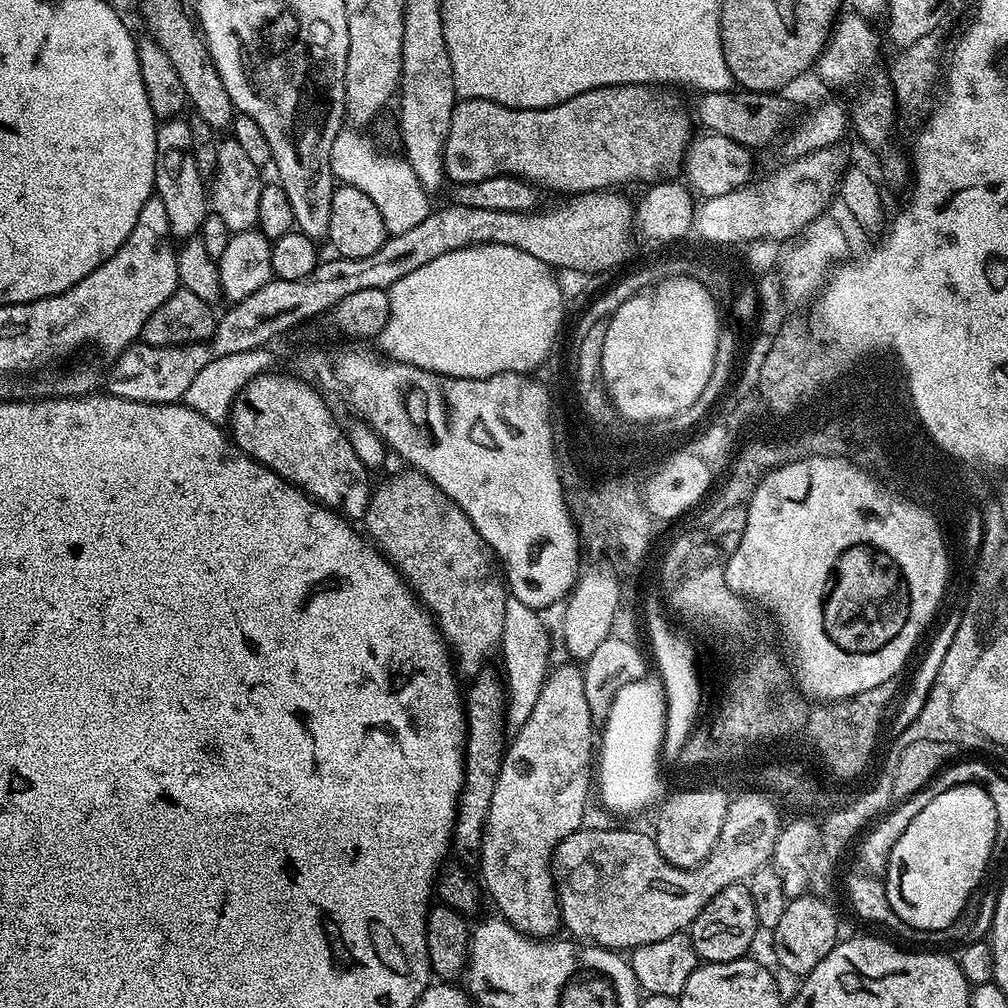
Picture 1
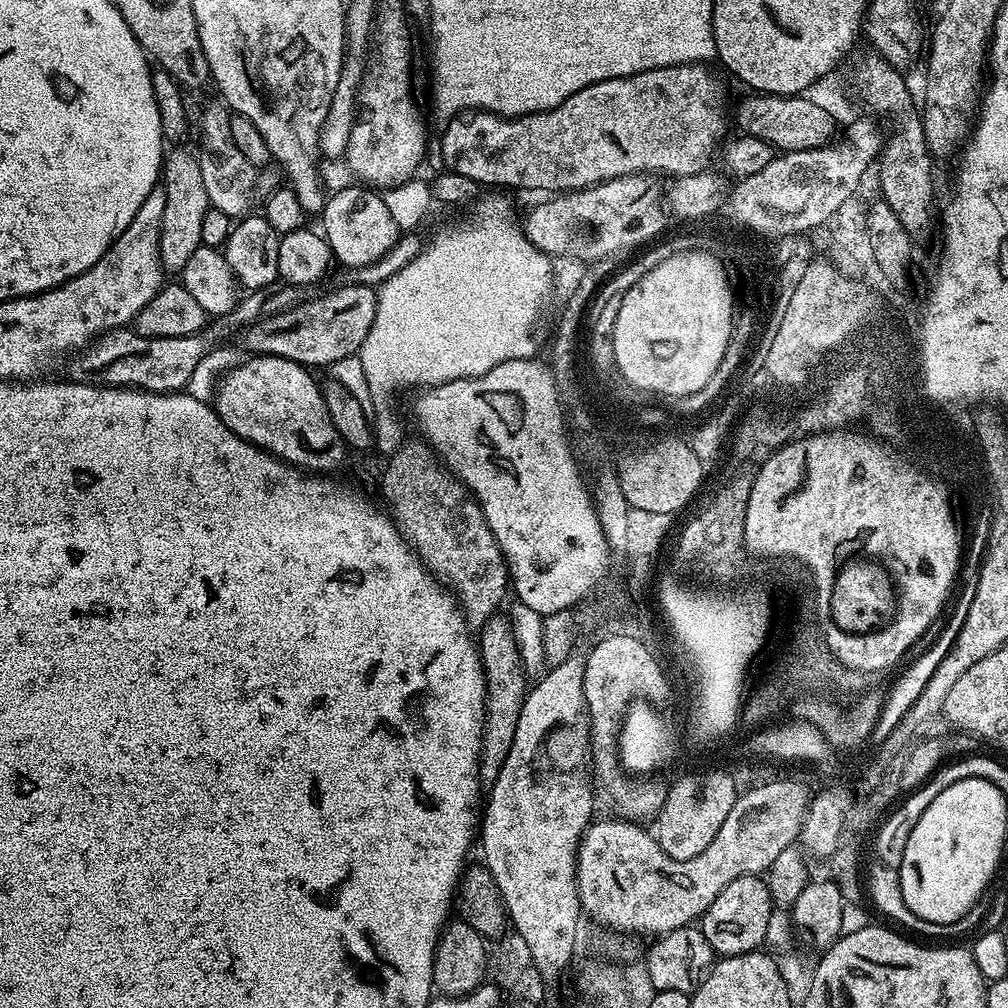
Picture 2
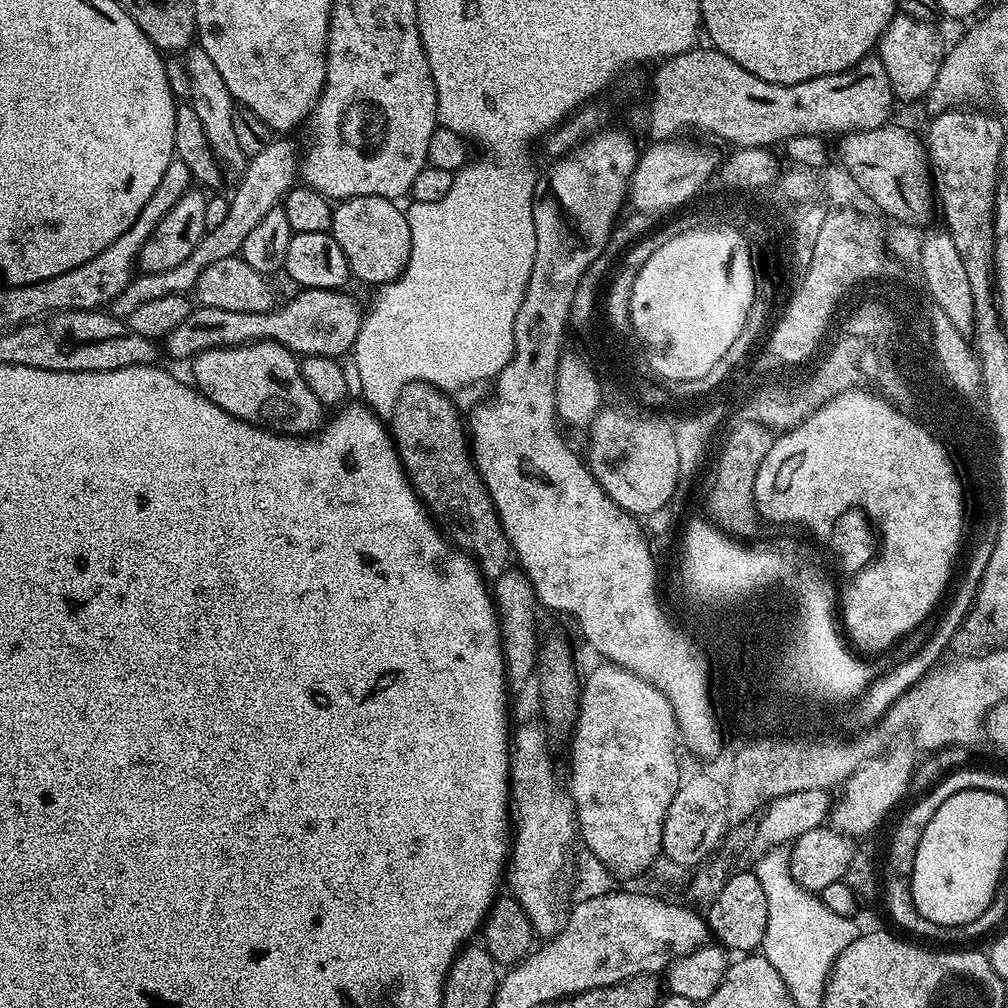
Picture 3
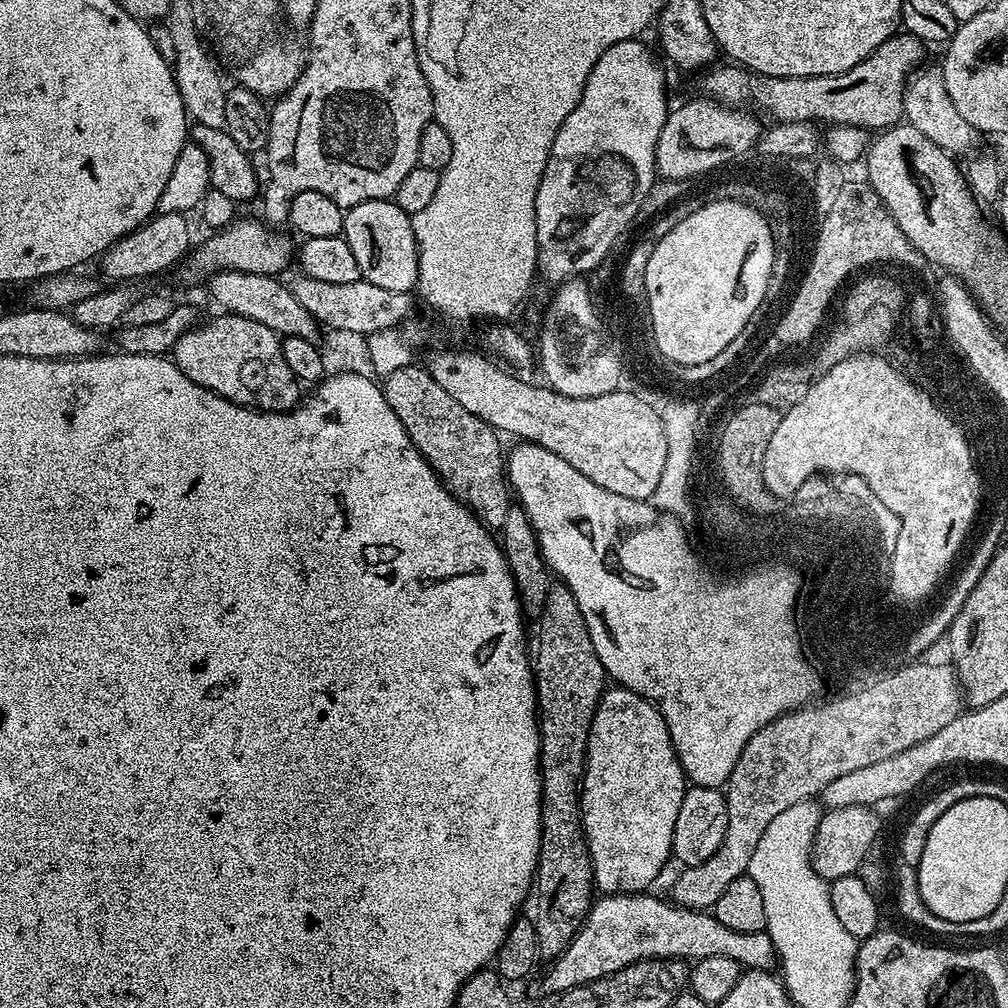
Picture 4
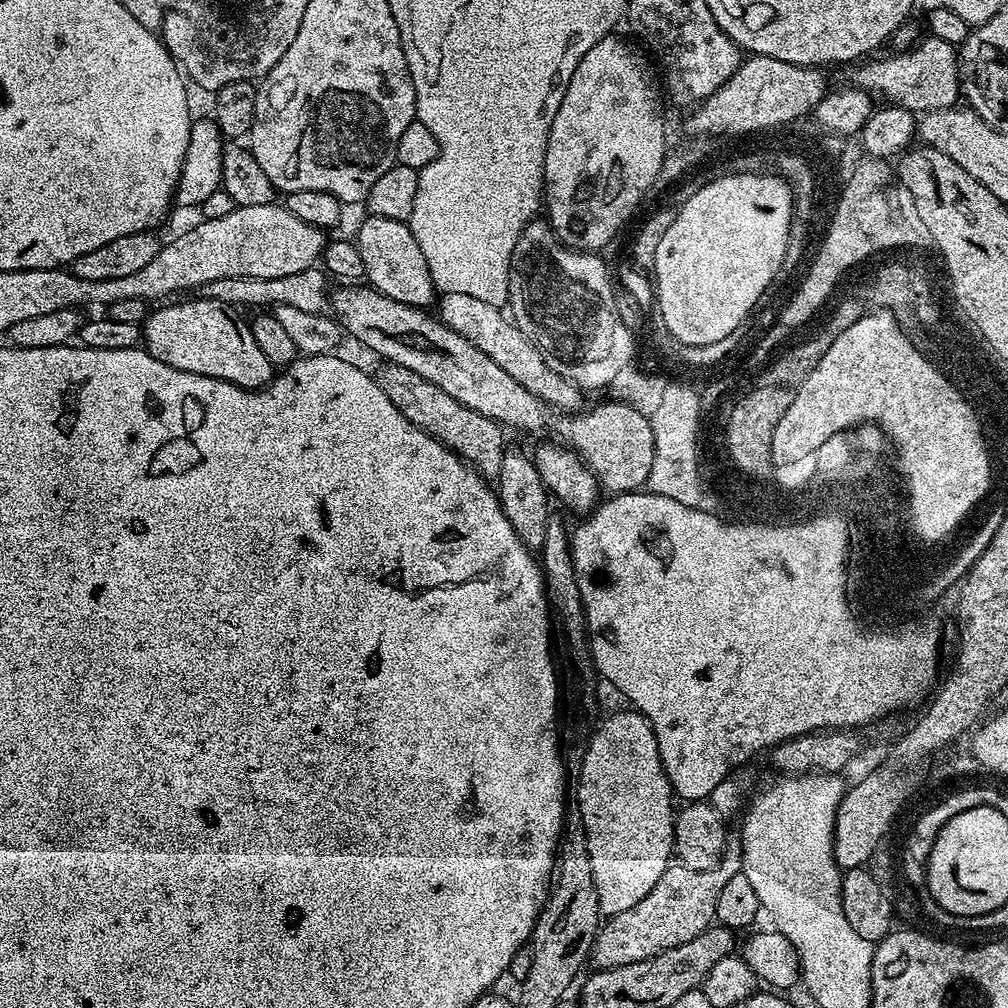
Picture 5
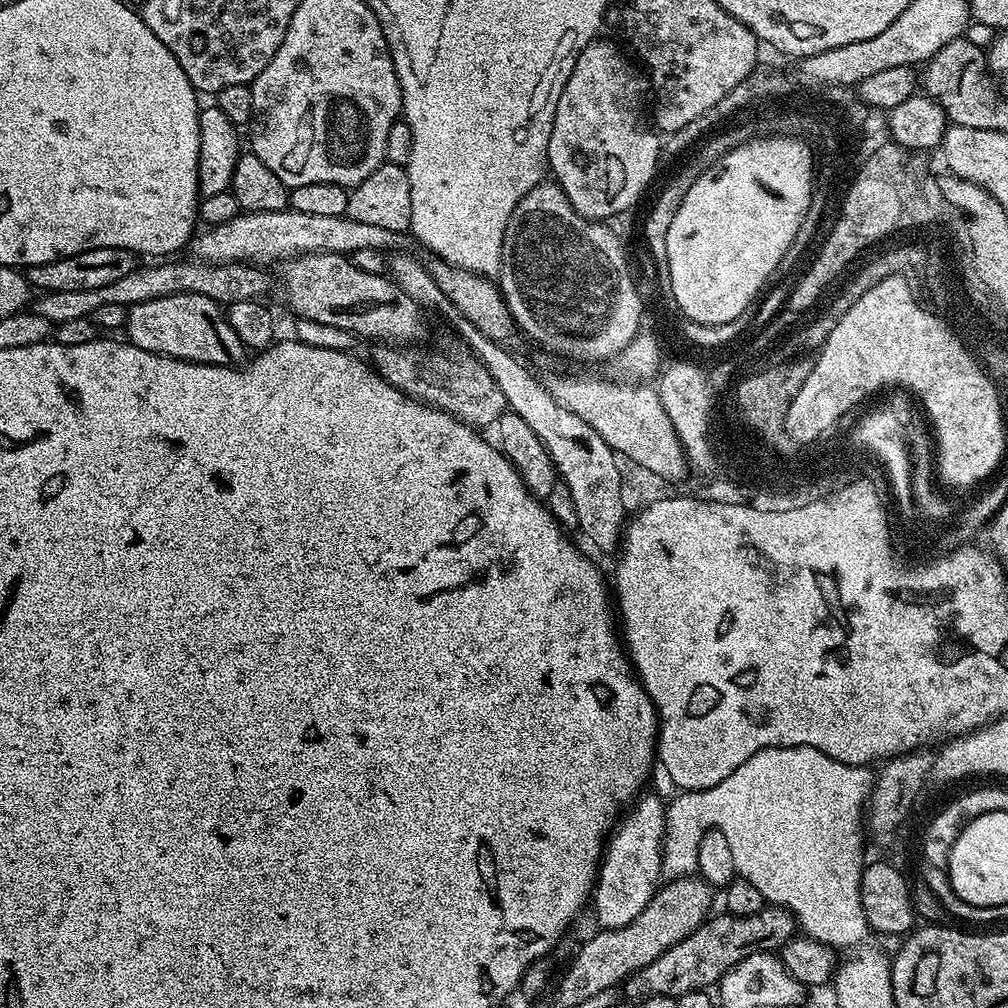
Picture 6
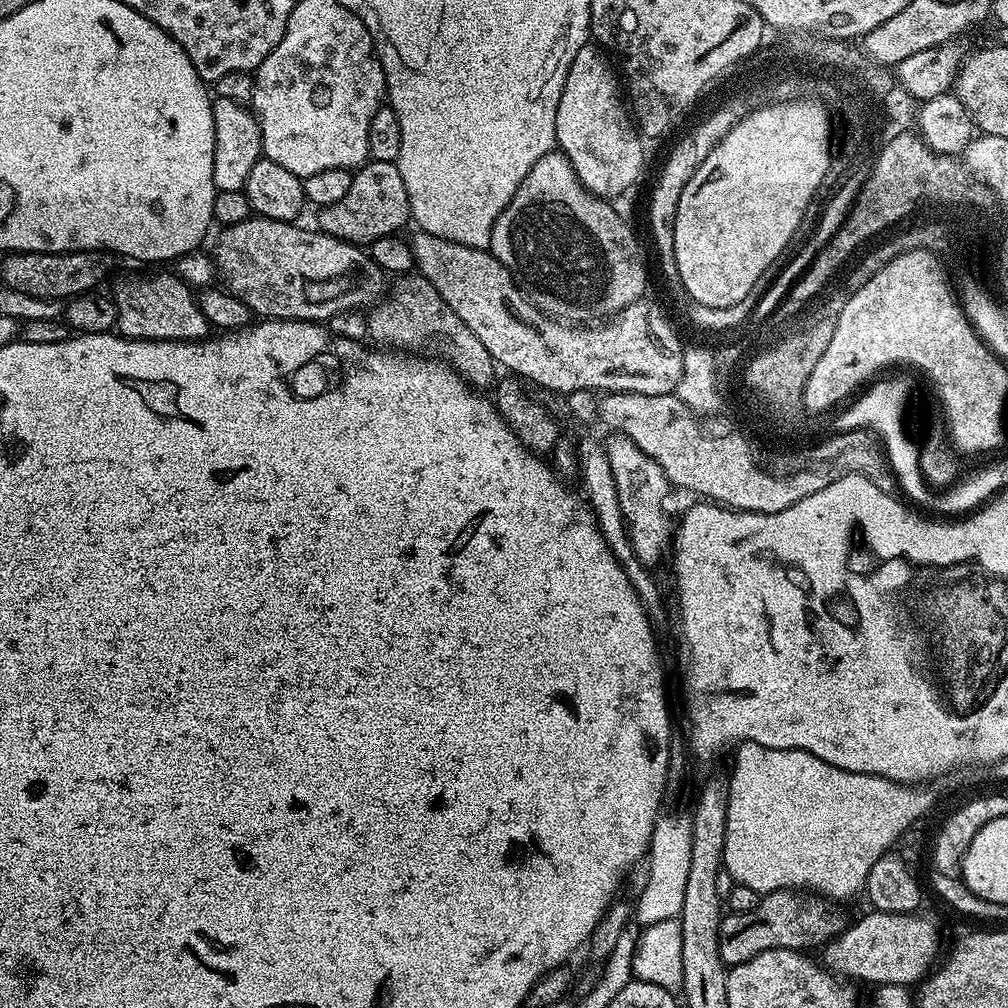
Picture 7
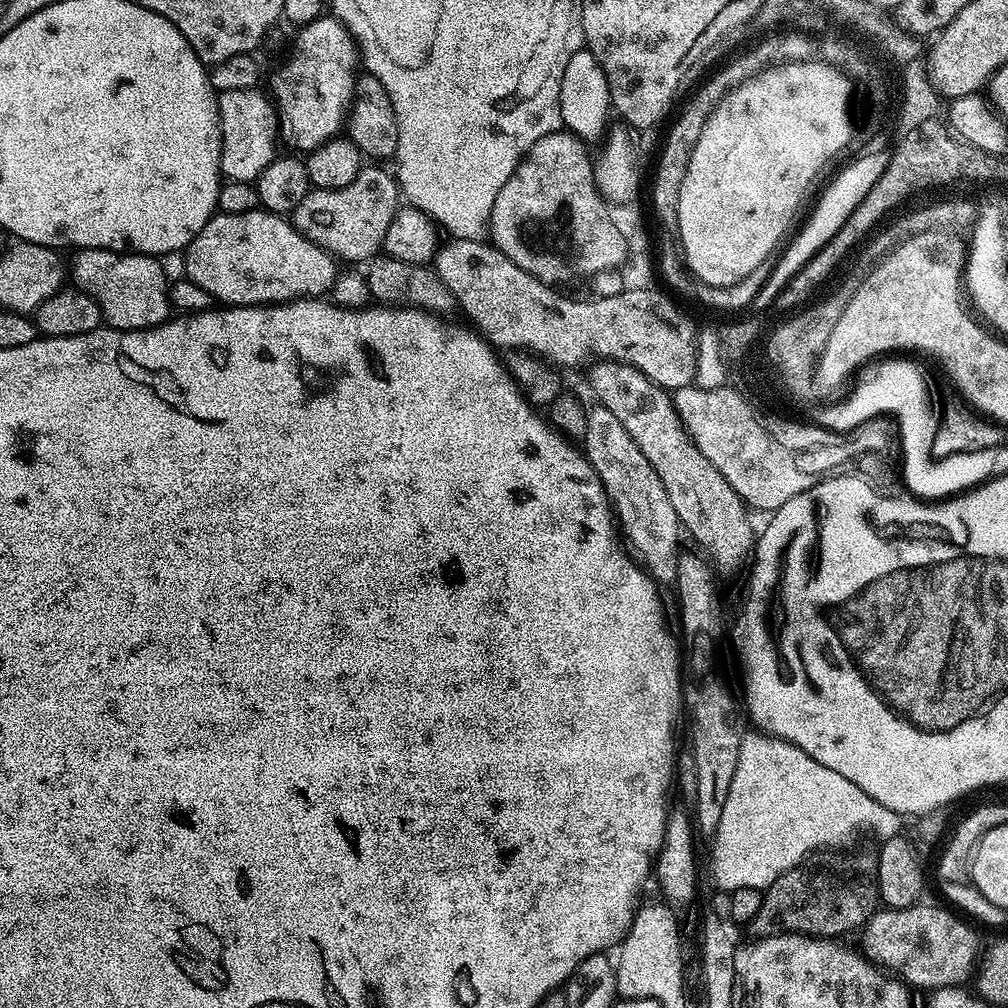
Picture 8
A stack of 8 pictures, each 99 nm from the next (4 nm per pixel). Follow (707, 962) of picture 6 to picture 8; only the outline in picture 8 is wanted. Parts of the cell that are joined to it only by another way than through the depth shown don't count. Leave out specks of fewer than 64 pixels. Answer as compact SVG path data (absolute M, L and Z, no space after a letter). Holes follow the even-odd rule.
M832 854L829 860L820 860L817 864L805 862L797 868L784 872L773 884L763 889L762 906L758 906L758 914L746 925L747 931L752 931L753 937L781 936L793 932L799 936L819 936L821 938L844 938L847 932L855 933L863 929L873 912L878 908L878 893L876 877L873 869L856 860L847 860L847 855Z

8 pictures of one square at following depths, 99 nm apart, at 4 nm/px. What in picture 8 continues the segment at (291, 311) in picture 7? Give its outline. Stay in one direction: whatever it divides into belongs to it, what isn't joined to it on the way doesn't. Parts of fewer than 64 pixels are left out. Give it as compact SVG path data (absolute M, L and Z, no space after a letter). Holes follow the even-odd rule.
M263 210L246 214L220 212L213 215L200 233L188 243L183 256L184 268L188 271L185 272L187 279L193 280L224 306L267 306L320 298L331 293L332 284L338 277L337 261L331 252L310 242L310 238L301 234L291 219Z

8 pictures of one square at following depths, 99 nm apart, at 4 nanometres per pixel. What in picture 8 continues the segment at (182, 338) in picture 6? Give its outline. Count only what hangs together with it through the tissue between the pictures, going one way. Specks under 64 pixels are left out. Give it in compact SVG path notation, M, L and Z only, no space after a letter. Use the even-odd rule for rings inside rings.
M85 248L75 253L76 261L70 264L70 276L75 287L89 293L100 306L103 323L122 332L133 332L139 328L156 328L173 315L174 307L169 299L170 279L155 256L143 256L140 252L111 252L105 248Z

